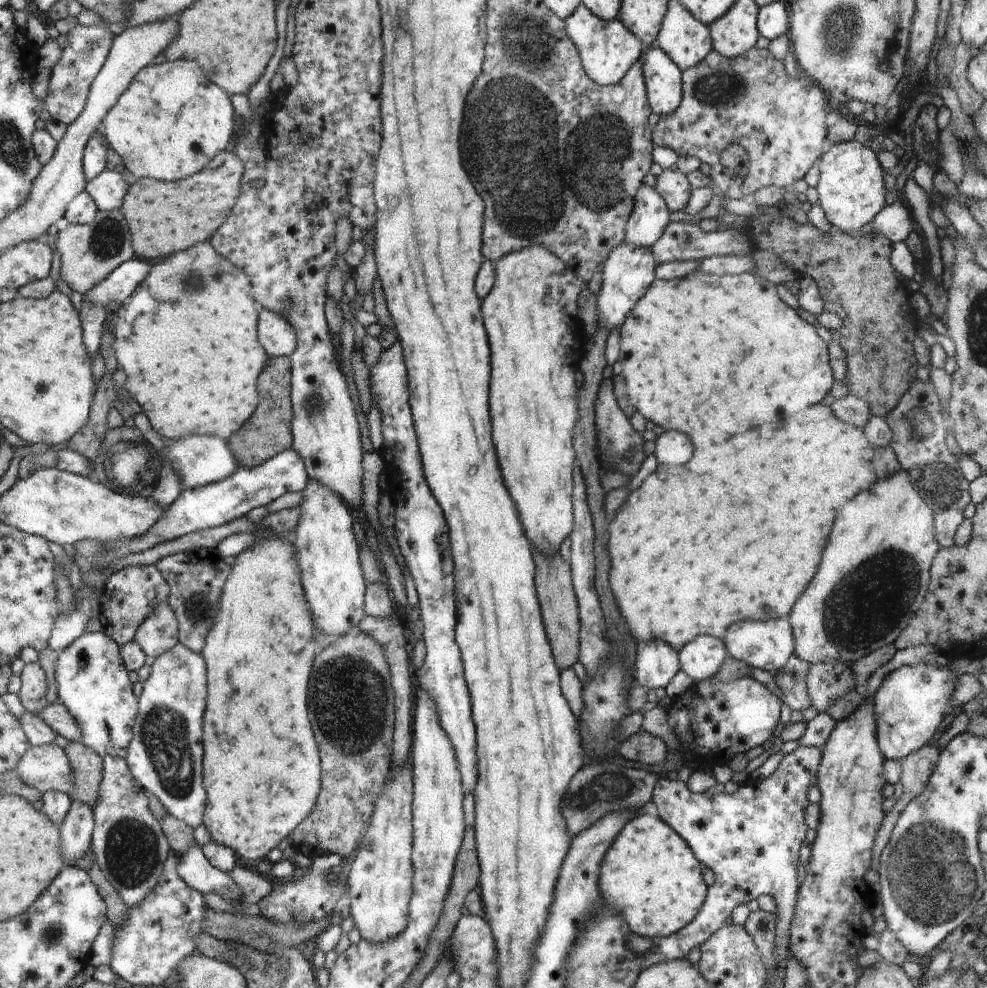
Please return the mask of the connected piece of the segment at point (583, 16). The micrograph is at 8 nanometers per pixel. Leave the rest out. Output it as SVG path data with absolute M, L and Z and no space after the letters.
M580 4L580 12L572 16L572 20L564 20L567 35L579 48L583 68L587 76L599 85L617 85L624 75L638 62L645 46L618 17L614 20L600 20L591 9Z

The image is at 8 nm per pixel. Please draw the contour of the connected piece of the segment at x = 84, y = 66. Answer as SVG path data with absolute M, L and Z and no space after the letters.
M98 23L90 26L79 24L70 32L69 42L63 51L63 56L52 70L46 97L46 109L51 113L52 120L70 126L83 115L91 95L91 88L106 66L117 35L118 31L114 28L101 26Z

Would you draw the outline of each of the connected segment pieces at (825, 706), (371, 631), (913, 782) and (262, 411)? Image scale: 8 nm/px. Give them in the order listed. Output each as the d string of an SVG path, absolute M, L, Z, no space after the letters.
M838 660L814 663L807 676L807 691L811 704L819 713L826 713L848 691L854 689L856 680L851 667Z
M395 613L388 618L386 616L384 618L366 616L363 622L359 624L359 628L361 632L367 633L368 636L374 636L383 645L386 650L386 657L391 664L392 681L396 693L395 755L392 756L394 763L391 765L391 770L398 770L398 768L410 764L412 748L412 695L415 685L407 640L404 638L403 626Z
M928 744L926 748L920 748L919 751L913 752L900 761L902 772L899 781L903 784L903 794L892 810L888 812L888 820L884 820L884 832L880 832L880 844L876 844L876 868L872 868L874 873L879 872L880 854L890 840L902 810L926 788L926 784L934 772L934 766L939 757L939 749L936 747Z
M271 357L259 377L260 404L251 420L240 427L229 440L232 450L239 457L240 466L254 468L266 462L280 450L290 450L294 443L291 424L294 422L294 406L290 406L290 359Z

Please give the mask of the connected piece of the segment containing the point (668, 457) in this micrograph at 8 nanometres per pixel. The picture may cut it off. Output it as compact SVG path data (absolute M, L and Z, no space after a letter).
M676 430L664 431L655 440L655 450L658 464L686 464L692 458L692 440Z

